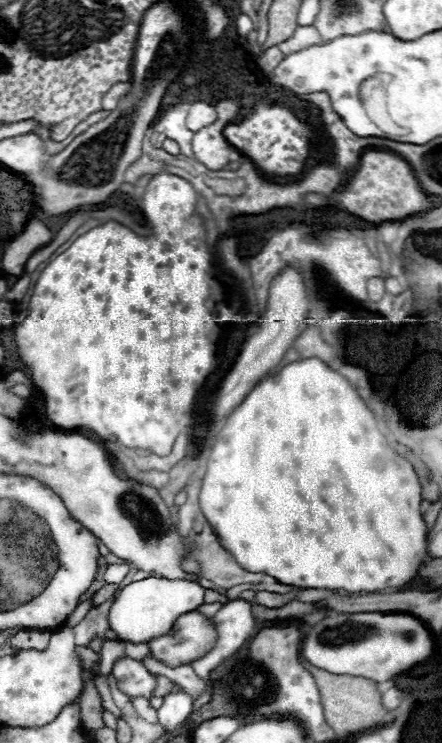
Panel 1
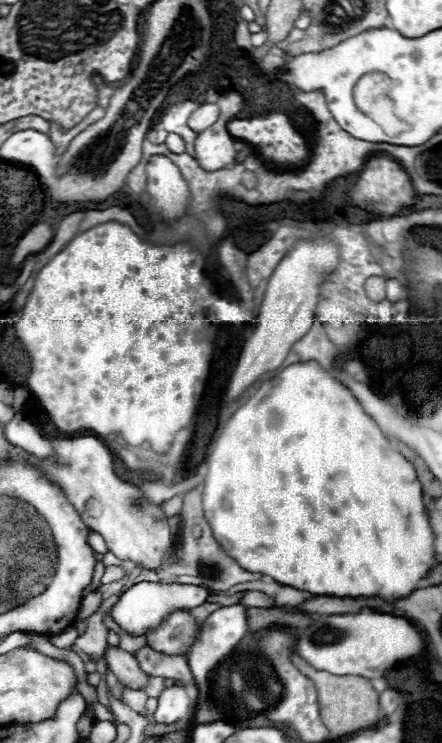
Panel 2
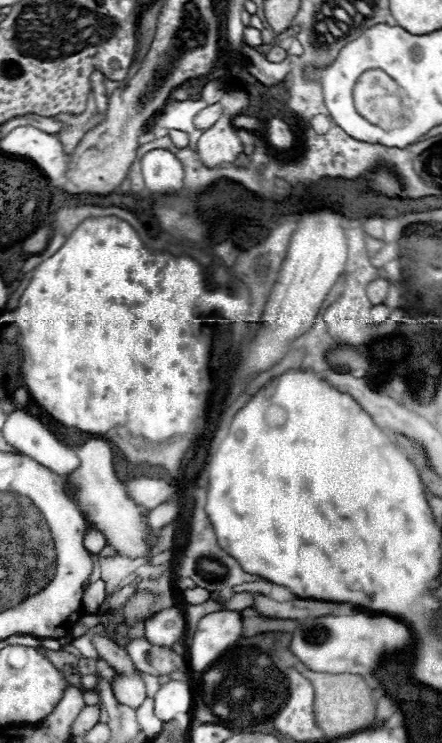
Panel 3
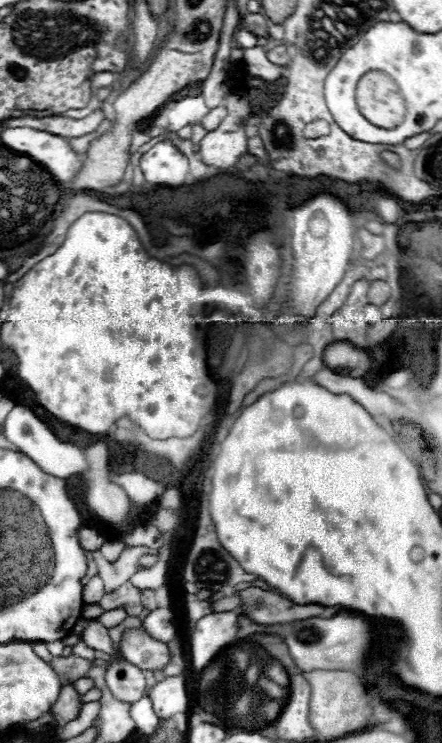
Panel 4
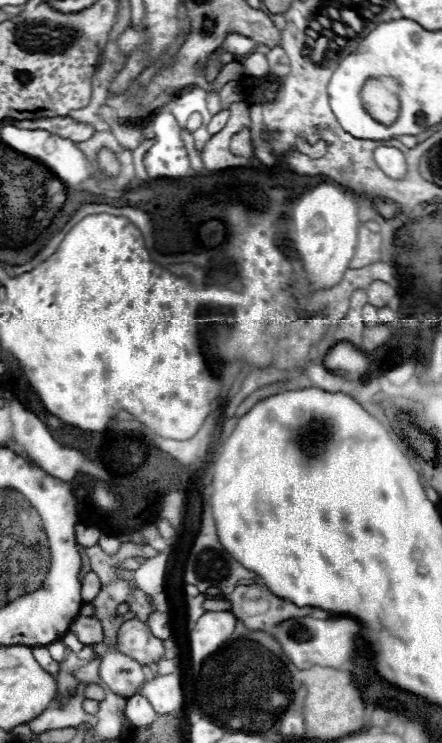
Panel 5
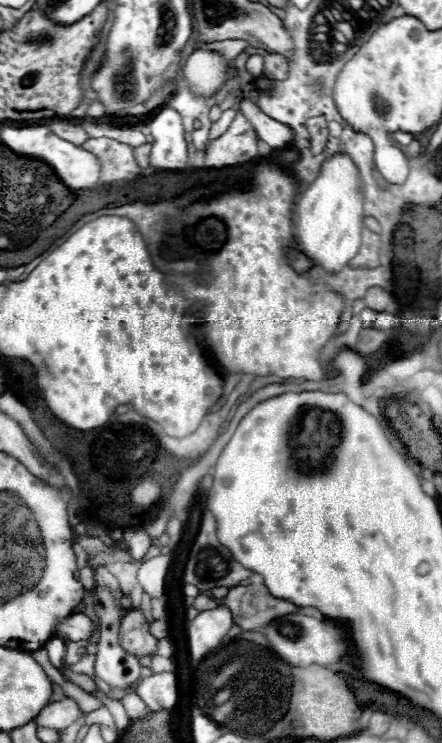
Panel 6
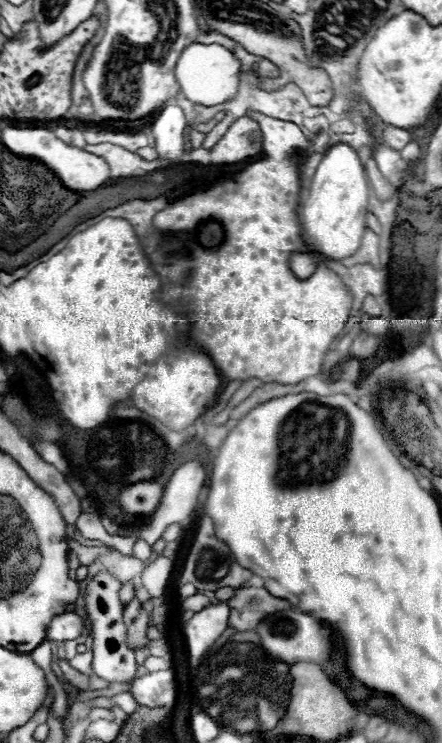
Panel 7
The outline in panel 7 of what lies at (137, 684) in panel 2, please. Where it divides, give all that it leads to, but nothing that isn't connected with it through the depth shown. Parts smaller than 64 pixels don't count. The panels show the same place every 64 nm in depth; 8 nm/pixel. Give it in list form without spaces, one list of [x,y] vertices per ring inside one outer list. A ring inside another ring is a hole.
[[[74,612],[54,616],[48,628],[48,640],[76,640],[86,628],[86,620]]]

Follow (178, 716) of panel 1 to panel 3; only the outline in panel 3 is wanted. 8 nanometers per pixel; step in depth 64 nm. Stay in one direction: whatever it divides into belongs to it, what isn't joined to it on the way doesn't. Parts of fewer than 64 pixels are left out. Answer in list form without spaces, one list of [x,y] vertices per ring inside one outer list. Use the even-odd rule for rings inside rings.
[[[170,680],[160,686],[160,690],[154,696],[154,712],[156,718],[162,722],[174,720],[180,712],[190,712],[192,706],[192,694],[186,682]]]

